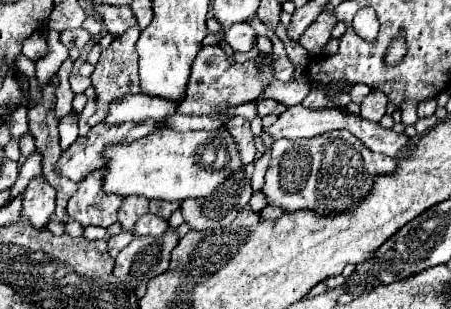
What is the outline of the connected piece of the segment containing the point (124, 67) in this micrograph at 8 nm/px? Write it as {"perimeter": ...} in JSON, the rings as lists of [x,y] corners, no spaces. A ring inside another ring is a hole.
{"perimeter":[[[131,26],[125,34],[117,36],[109,48],[105,52],[101,52],[101,58],[95,66],[95,72],[91,74],[91,80],[93,80],[93,86],[97,90],[97,112],[89,118],[89,126],[95,126],[99,122],[105,120],[107,112],[109,112],[109,104],[125,94],[139,94],[141,92],[141,86],[139,86],[139,74],[137,74],[137,50],[135,50],[135,44],[137,44],[137,38],[139,38],[141,30],[139,26]]]}

